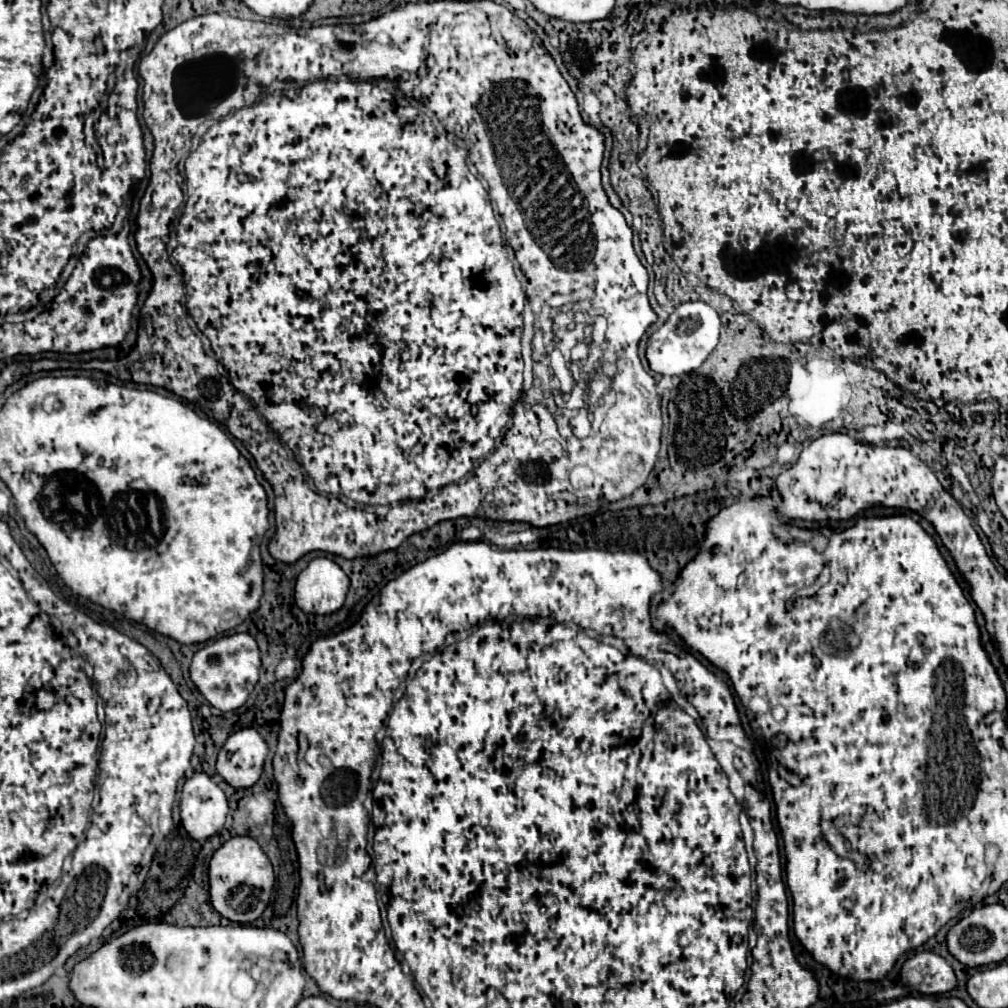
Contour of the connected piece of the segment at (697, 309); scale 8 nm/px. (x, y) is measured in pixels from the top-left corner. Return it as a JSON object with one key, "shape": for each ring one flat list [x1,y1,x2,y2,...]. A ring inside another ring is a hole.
{"shape":[[703,301,681,303,671,313,671,317,663,323,663,327,659,327,649,337,647,359,649,359,651,369,661,375,675,377,675,375,683,375,701,367,701,363,711,355,711,351,719,343,719,329,721,329,721,319,717,311,711,309,707,303]]}

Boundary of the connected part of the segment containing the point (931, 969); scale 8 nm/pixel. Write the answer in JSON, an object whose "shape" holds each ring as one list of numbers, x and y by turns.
{"shape":[[921,951,907,959,901,967,901,981,923,995,947,993,957,985,953,967,941,955,931,951]]}

